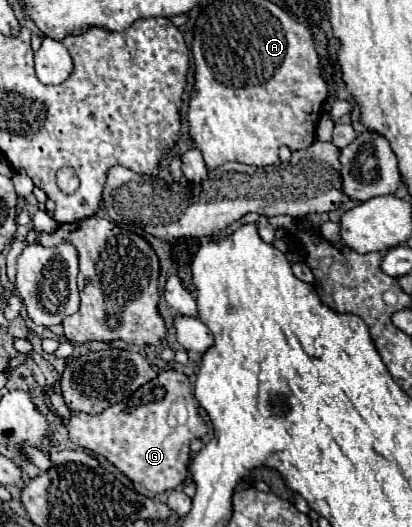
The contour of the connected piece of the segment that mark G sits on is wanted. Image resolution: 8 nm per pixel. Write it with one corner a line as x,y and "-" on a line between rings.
164,370
154,380
146,382
142,388
138,388
126,402
118,402
104,410
102,414
72,414
68,422
68,434
70,440
86,450
92,450
96,456
106,458
112,462
124,476
128,476
132,482
148,488
150,492
166,492
176,486
180,486
188,476
188,464
190,464
190,440
204,436
208,430
204,412
200,410
190,382
186,374
176,370

